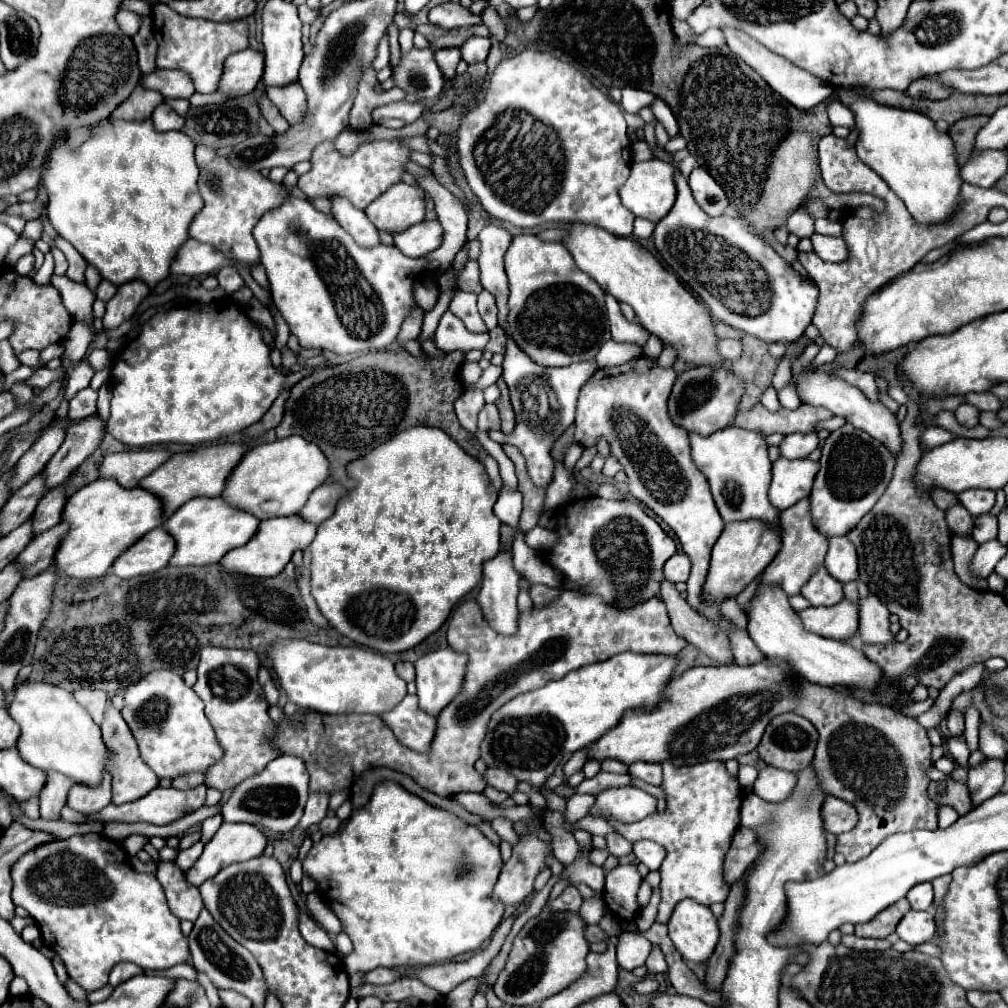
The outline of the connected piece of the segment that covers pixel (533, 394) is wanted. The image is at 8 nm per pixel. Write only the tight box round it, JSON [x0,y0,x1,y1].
[490,337,598,489]

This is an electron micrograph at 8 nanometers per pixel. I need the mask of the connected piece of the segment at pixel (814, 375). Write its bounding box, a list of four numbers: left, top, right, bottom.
[794,371,902,455]

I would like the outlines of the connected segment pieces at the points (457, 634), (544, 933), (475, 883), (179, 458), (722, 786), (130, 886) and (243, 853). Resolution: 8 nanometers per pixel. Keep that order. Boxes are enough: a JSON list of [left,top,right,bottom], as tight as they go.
[[276,589,688,797],[494,911,590,1007],[302,781,504,973],[140,443,248,515],[608,761,742,925],[12,833,190,991],[186,823,266,887]]

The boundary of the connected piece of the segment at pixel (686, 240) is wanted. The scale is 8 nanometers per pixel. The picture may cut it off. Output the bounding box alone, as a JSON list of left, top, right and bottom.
[652,145,816,343]

